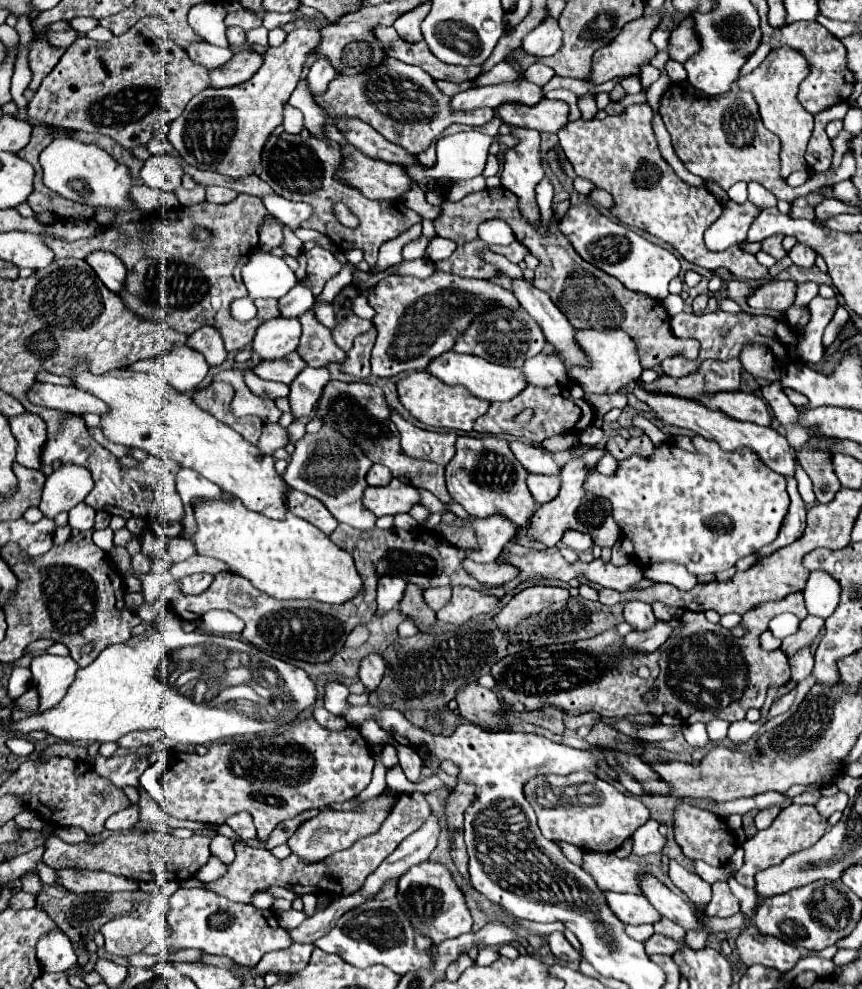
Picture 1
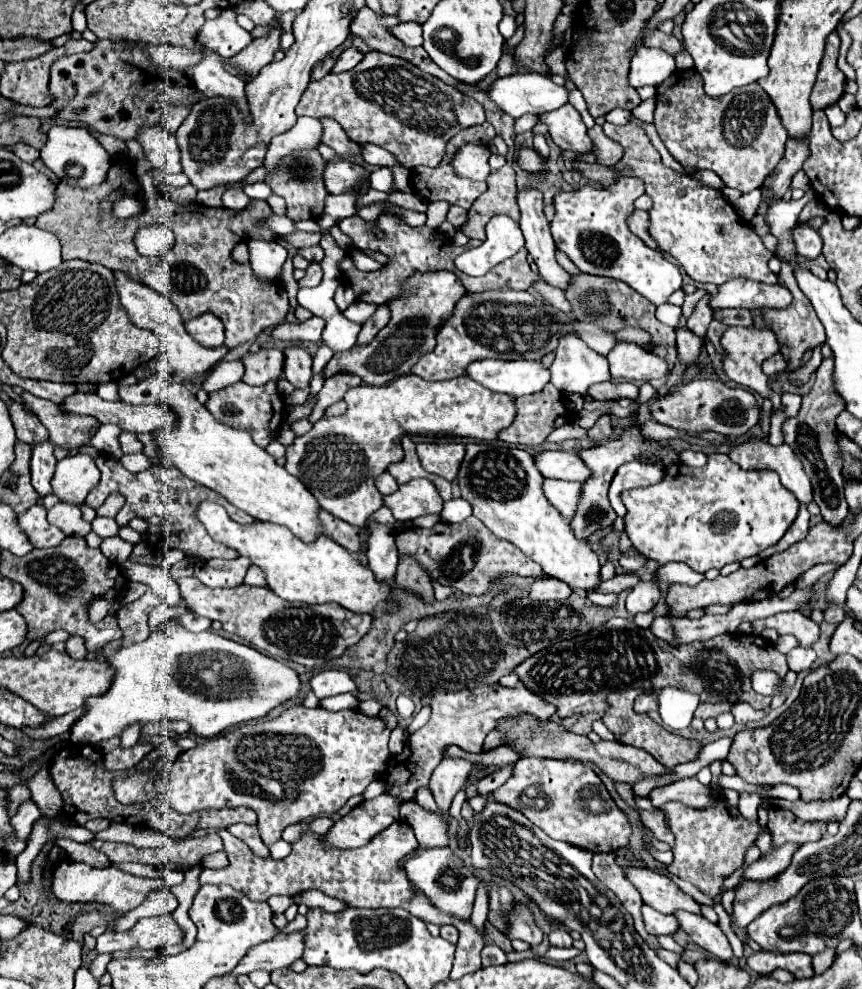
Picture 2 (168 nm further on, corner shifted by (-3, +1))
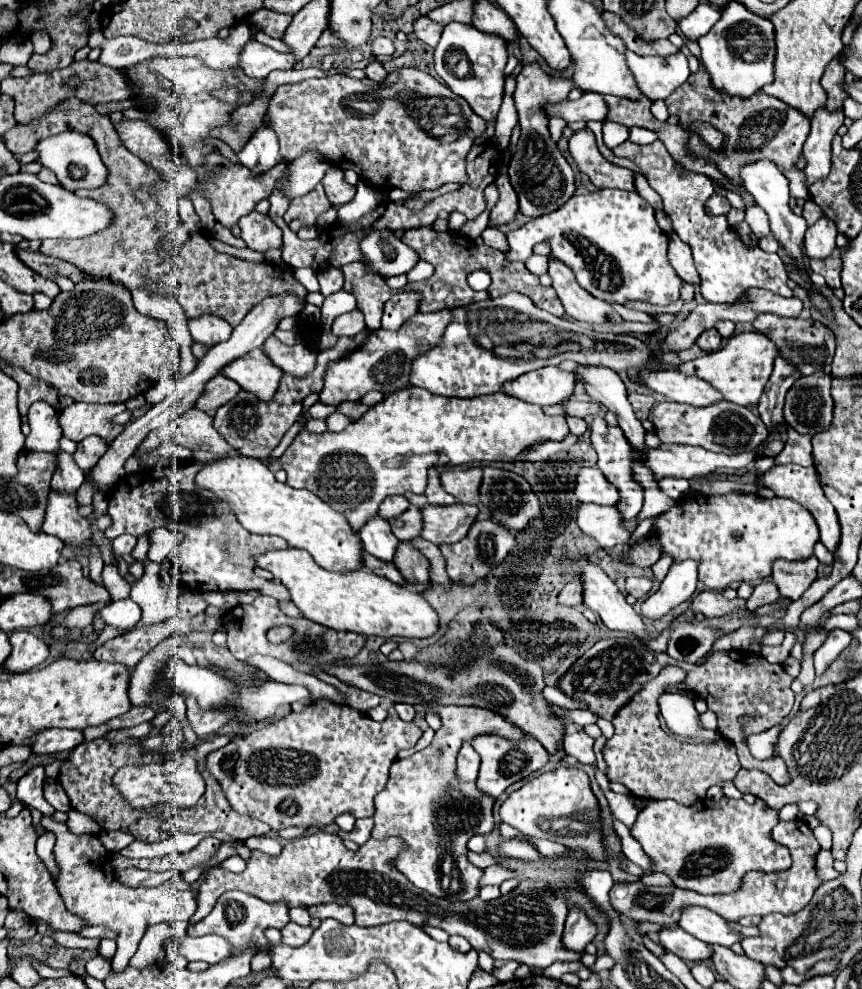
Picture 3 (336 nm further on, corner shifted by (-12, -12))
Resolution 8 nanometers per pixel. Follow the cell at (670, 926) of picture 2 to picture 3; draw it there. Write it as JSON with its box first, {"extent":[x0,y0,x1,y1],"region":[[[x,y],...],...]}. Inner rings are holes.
{"extent":[660,927,712,963],"region":[[[680,927],[662,929],[660,931],[660,945],[666,947],[668,951],[676,953],[684,961],[700,963],[700,961],[710,961],[710,957],[712,957],[712,945],[708,945],[704,941],[698,941],[696,937],[688,935]]]}

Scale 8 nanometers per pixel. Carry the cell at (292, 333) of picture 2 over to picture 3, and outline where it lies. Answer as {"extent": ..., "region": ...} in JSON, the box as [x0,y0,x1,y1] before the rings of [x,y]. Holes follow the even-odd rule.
{"extent":[332,309,364,337],"region":[[[358,309],[336,317],[336,321],[334,321],[334,325],[332,325],[332,333],[334,333],[334,335],[344,333],[346,337],[354,337],[354,335],[360,333],[362,329],[364,329],[364,315],[362,315]]]}

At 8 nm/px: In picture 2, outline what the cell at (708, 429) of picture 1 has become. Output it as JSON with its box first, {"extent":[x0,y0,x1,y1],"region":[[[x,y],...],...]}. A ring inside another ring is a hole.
{"extent":[727,438,813,504],"region":[[[749,438],[741,444],[731,444],[727,456],[743,470],[775,470],[781,484],[791,490],[799,502],[809,504],[813,500],[811,482],[801,466],[801,460],[787,444],[771,446],[767,440]]]}

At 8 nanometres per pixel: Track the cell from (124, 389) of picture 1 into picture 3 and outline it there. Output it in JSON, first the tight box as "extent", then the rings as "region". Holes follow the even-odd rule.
{"extent":[196,455,364,573],"region":[[[236,455],[222,461],[204,463],[204,469],[196,475],[196,485],[216,493],[222,501],[230,503],[242,527],[250,533],[278,535],[286,539],[290,547],[308,551],[326,571],[350,573],[362,567],[364,545],[358,533],[354,533],[354,529],[348,525],[348,519],[314,493],[278,483],[274,473],[258,459]]]}

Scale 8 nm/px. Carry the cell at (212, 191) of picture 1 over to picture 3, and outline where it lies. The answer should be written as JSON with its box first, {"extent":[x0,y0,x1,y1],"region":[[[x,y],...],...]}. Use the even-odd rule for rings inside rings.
{"extent":[238,211,282,253],"region":[[[252,211],[250,215],[240,219],[238,227],[242,231],[242,239],[254,251],[264,253],[270,247],[282,247],[282,231],[272,223],[268,215]]]}

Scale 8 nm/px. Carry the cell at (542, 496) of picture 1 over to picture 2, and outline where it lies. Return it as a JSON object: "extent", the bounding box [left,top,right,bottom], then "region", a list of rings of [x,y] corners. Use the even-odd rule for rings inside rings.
{"extent":[543,478,581,520],"region":[[[545,478],[543,480],[543,494],[567,520],[571,520],[571,516],[575,514],[575,504],[579,502],[581,484]]]}

